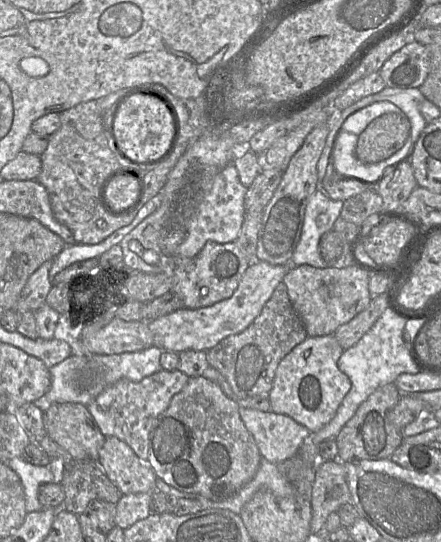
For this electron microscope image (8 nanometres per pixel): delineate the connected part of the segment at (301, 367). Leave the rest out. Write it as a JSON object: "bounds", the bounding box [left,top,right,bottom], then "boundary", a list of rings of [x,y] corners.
{"bounds":[269,334,351,433],"boundary":[[[333,334],[307,337],[296,345],[279,363],[274,377],[273,387],[269,393],[271,411],[285,414],[299,424],[307,427],[311,433],[317,432],[329,423],[346,394],[351,389],[349,377],[338,368],[338,360],[344,349]]]}

